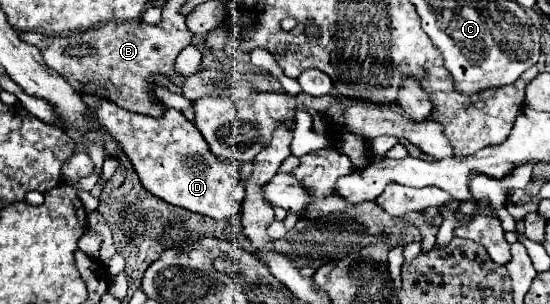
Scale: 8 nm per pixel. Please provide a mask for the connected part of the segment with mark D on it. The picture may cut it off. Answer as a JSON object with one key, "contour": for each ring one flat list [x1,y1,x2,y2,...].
{"contour":[[107,100,107,120,103,118,103,110,95,110,95,114,91,112,91,118,121,144,135,166,141,184,153,196,213,220,229,220,239,212,245,192,241,168,235,162,225,162,213,156,201,132,179,110,165,108,161,118,151,118,127,112]]}

